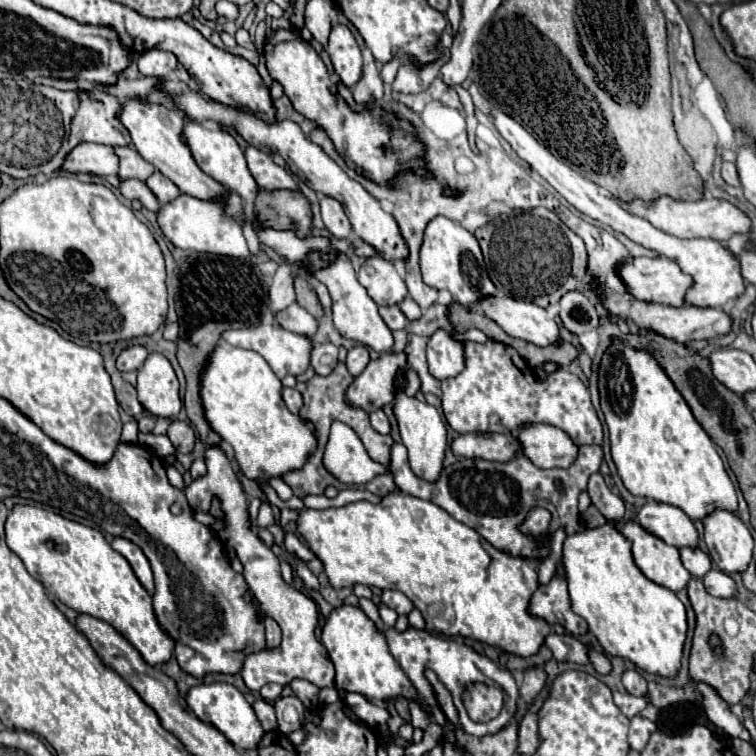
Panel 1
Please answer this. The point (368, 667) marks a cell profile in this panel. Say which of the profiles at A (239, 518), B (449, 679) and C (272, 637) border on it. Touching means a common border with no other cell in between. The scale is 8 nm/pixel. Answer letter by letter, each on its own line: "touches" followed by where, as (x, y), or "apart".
A: touches (330, 659)
B: touches (401, 668)
C: apart

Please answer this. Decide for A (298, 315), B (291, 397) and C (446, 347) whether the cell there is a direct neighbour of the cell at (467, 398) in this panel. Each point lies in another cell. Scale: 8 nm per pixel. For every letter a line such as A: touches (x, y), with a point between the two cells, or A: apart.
A: apart
B: apart
C: touches (464, 363)

